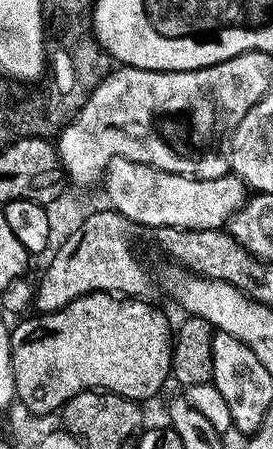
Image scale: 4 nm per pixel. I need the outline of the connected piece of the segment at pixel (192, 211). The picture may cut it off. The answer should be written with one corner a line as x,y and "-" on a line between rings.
116,157
107,167
104,176
106,197
111,201
113,212
122,214
127,222
135,221
146,229
217,229
229,226
231,217
246,204
248,187
236,176
227,175
211,181
196,181
192,177
181,177
175,173
166,173
162,169
153,169
151,165
138,165
136,162
126,161

